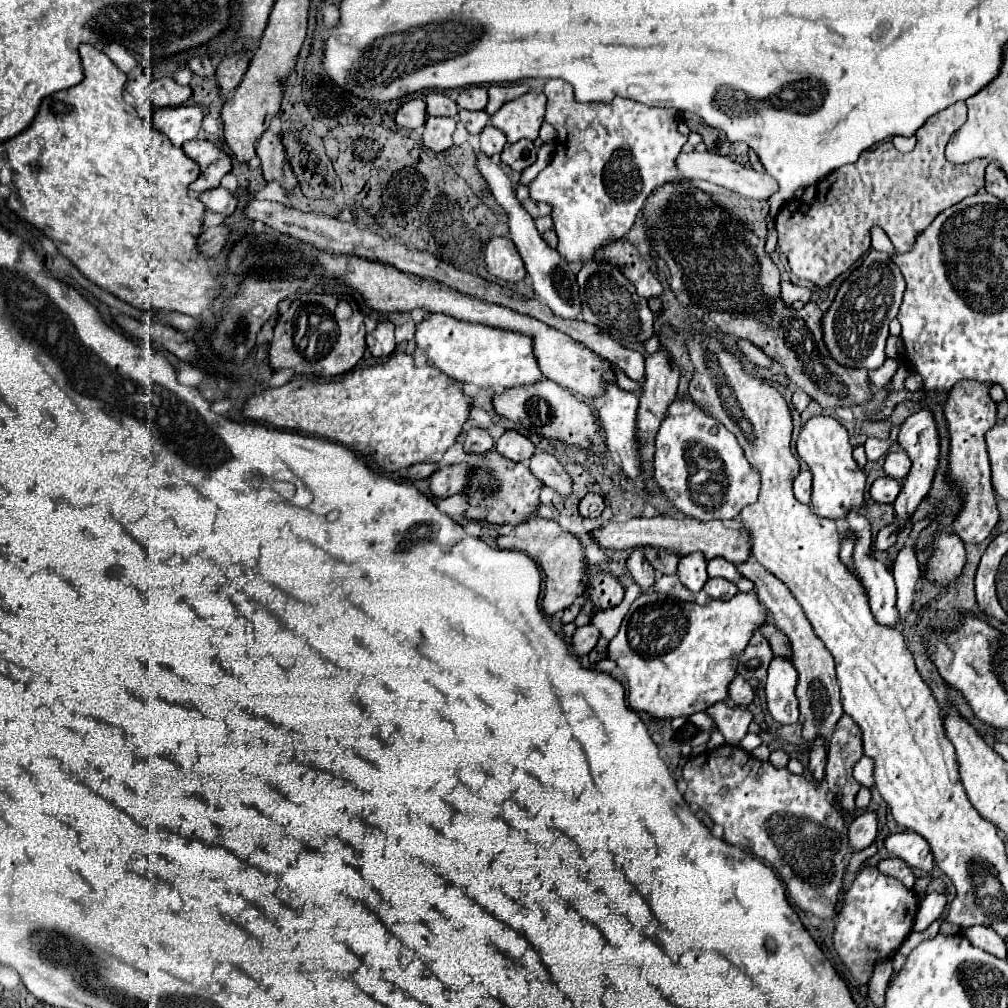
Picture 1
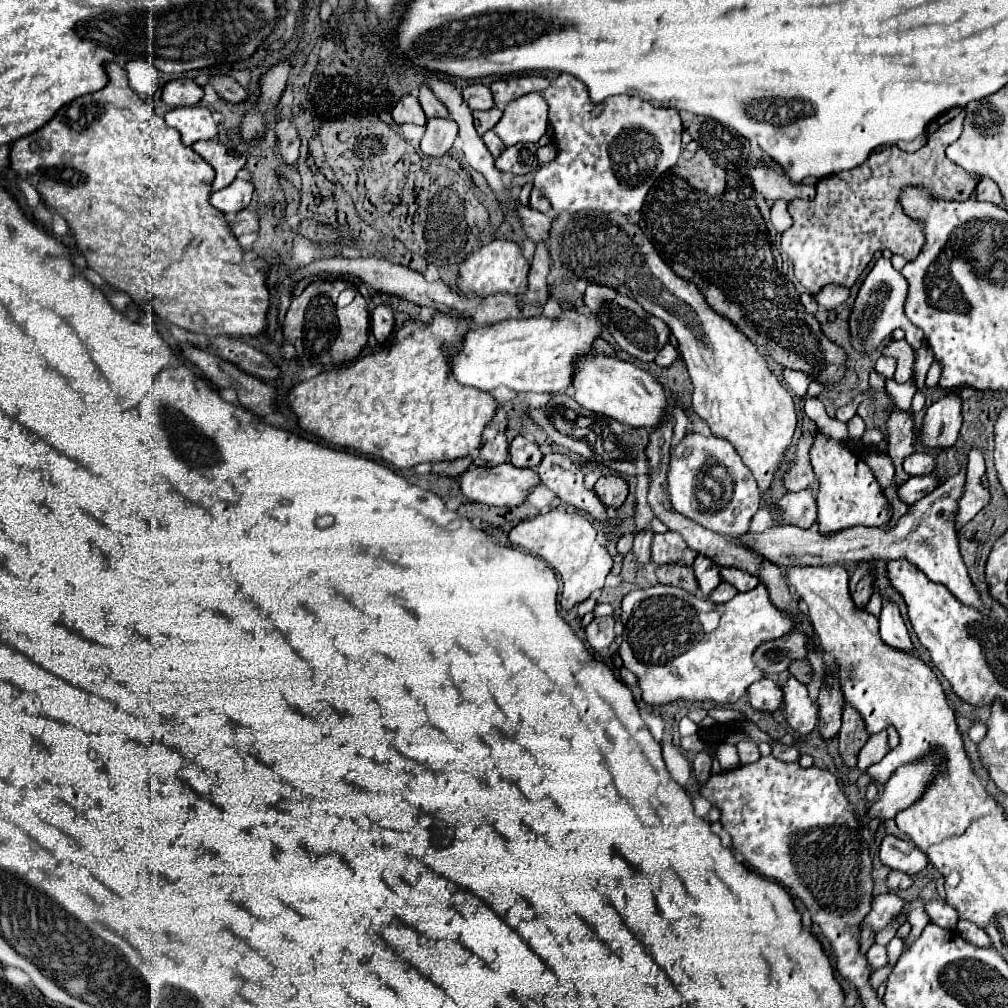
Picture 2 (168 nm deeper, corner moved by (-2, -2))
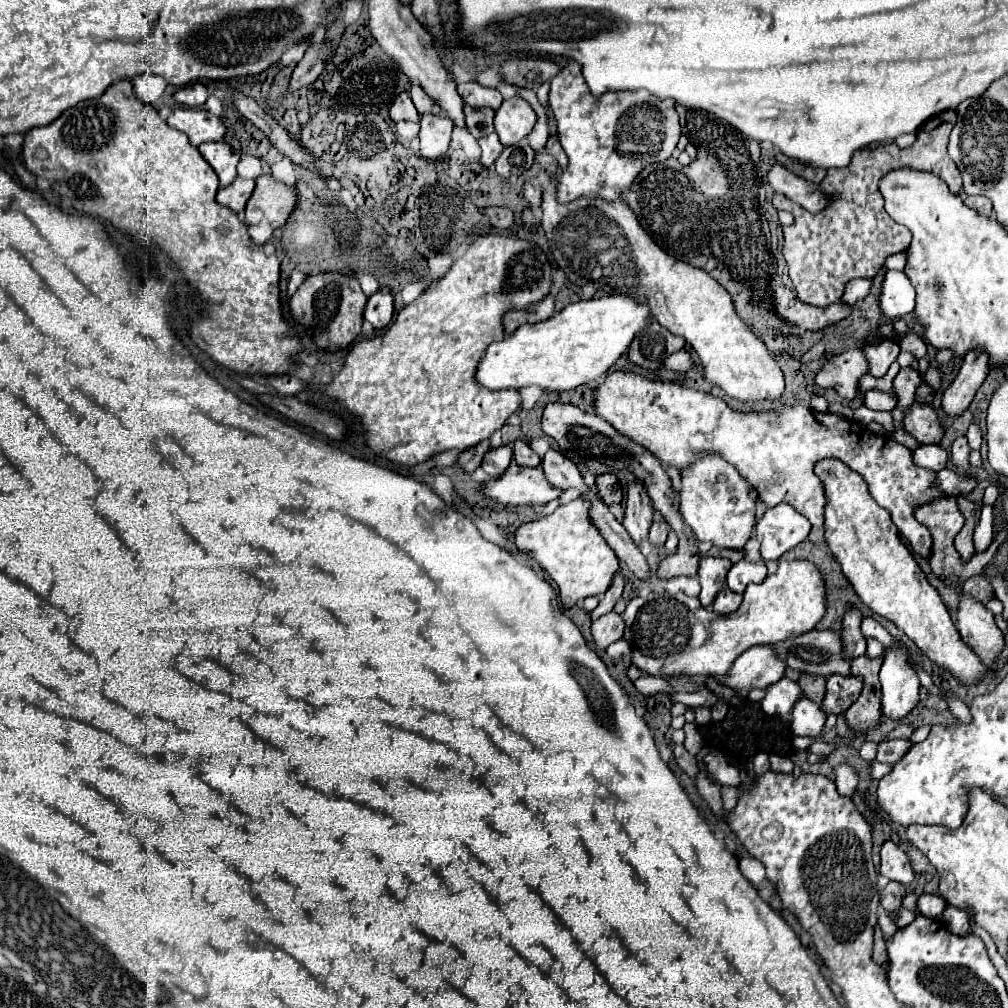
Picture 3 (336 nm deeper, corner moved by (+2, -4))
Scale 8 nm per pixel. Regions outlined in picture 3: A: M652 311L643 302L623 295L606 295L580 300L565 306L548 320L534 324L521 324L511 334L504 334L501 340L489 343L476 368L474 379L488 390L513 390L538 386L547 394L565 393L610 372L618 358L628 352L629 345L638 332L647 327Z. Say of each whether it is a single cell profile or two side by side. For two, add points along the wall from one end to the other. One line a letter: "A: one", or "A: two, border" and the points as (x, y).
A: one

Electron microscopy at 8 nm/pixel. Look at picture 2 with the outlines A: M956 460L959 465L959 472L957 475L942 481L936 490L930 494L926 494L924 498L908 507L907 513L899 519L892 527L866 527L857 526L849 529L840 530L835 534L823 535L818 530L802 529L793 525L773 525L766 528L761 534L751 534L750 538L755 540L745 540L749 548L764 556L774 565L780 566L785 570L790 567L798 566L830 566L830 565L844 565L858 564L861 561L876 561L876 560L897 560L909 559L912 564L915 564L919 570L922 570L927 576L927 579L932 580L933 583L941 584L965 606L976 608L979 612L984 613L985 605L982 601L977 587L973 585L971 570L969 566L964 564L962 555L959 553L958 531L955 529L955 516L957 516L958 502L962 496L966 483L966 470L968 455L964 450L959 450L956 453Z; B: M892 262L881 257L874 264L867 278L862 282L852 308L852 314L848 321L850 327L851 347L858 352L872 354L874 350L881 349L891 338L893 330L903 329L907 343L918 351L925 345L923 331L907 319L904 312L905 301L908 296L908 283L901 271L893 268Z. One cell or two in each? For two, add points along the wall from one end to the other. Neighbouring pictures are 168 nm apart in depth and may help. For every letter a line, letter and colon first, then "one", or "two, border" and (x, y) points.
A: one
B: one

